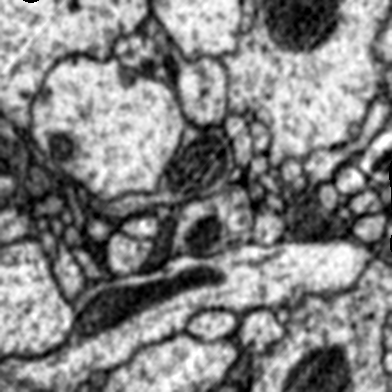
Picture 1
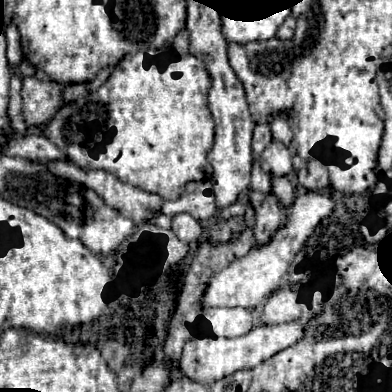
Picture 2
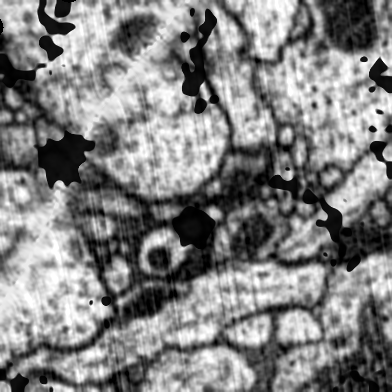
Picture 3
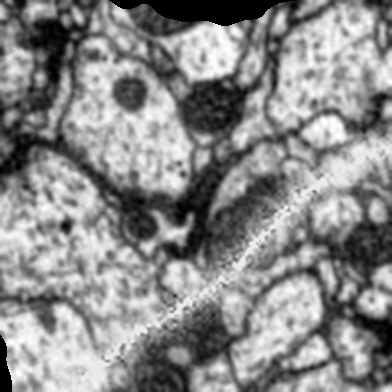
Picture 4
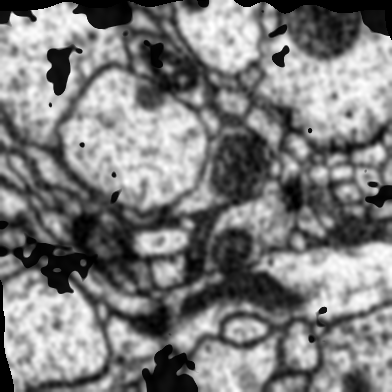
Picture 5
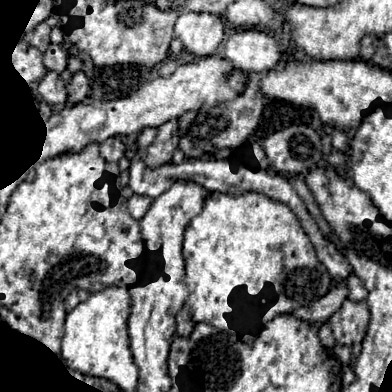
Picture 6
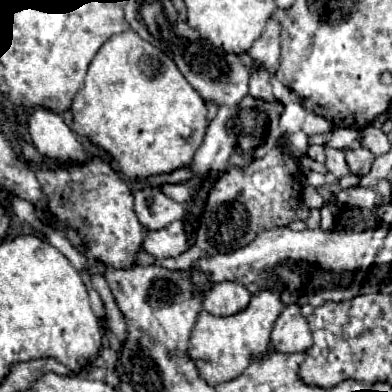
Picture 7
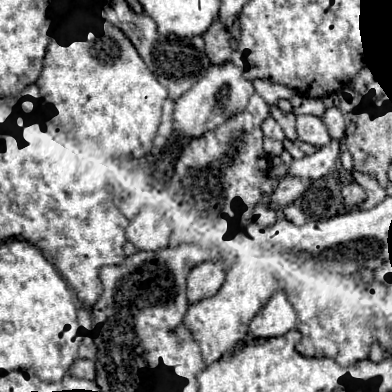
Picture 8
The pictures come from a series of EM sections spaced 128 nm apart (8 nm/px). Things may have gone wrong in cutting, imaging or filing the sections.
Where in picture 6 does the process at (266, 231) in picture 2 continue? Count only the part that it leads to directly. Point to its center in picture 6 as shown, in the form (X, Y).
(159, 152)

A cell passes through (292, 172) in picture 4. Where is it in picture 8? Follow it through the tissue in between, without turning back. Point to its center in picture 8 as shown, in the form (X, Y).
(271, 129)

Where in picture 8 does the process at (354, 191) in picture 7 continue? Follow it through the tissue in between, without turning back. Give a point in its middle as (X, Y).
(290, 188)

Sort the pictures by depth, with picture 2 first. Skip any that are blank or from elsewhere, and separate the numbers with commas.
2, 6, 3, 1, 5, 7, 8, 4

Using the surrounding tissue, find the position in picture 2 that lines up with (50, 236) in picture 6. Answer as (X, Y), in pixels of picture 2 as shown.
(336, 68)

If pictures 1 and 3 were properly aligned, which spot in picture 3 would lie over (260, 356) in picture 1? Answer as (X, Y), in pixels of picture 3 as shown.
(293, 360)

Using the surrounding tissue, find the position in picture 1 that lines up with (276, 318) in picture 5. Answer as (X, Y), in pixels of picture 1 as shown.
(240, 307)

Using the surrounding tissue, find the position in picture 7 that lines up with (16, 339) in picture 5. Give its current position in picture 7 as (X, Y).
(5, 301)

